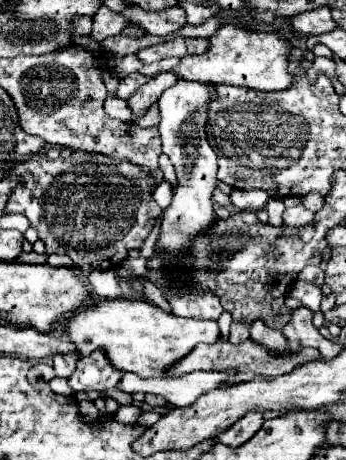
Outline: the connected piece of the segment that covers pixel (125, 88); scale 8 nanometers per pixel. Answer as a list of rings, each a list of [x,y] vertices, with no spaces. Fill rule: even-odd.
[[[131,73],[129,77],[125,77],[125,79],[119,81],[119,87],[117,87],[115,95],[117,95],[119,99],[129,99],[129,97],[139,89],[139,85],[145,83],[145,81],[147,81],[147,79],[145,79],[143,75],[139,75],[139,73]]]

